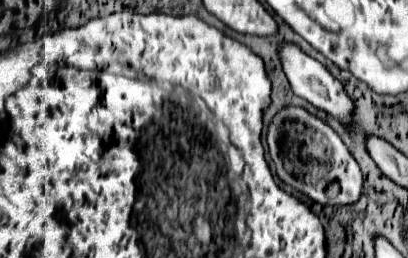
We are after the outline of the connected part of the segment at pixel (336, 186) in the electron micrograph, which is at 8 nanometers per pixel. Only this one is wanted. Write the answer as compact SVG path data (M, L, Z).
M301 106L281 108L267 126L269 160L279 180L319 204L353 204L363 192L361 170L337 132Z

